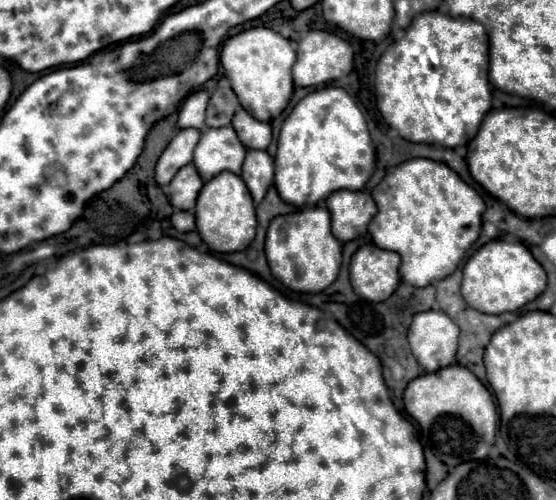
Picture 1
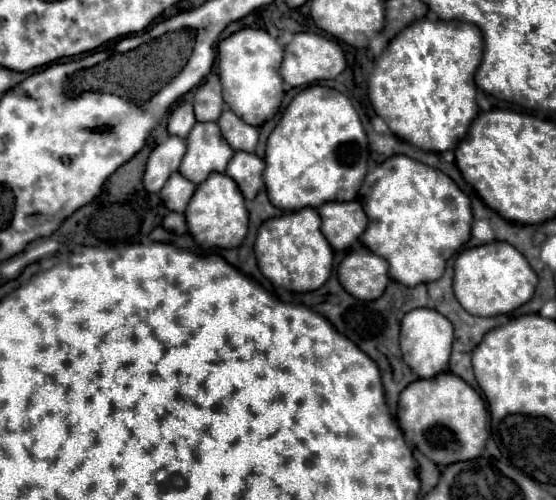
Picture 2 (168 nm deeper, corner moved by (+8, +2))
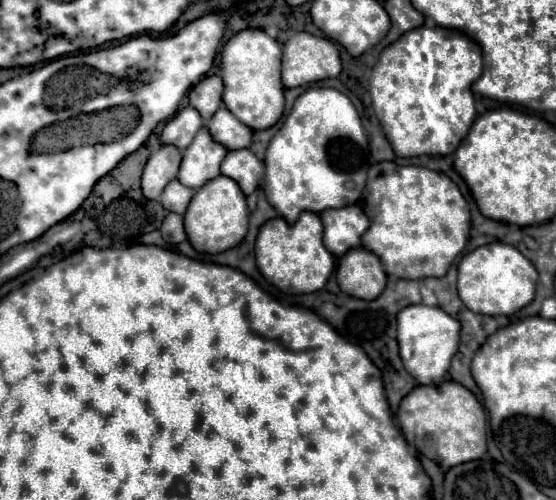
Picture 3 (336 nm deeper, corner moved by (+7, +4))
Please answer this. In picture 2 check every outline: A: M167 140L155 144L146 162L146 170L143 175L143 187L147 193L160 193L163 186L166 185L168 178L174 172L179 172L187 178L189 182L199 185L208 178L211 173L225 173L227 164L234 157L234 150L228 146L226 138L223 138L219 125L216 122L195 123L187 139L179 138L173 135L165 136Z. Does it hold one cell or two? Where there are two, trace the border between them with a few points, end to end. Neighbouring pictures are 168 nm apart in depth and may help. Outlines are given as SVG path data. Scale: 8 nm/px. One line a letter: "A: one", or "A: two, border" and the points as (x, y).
A: two, border (186, 139), (184, 154), (178, 170)

